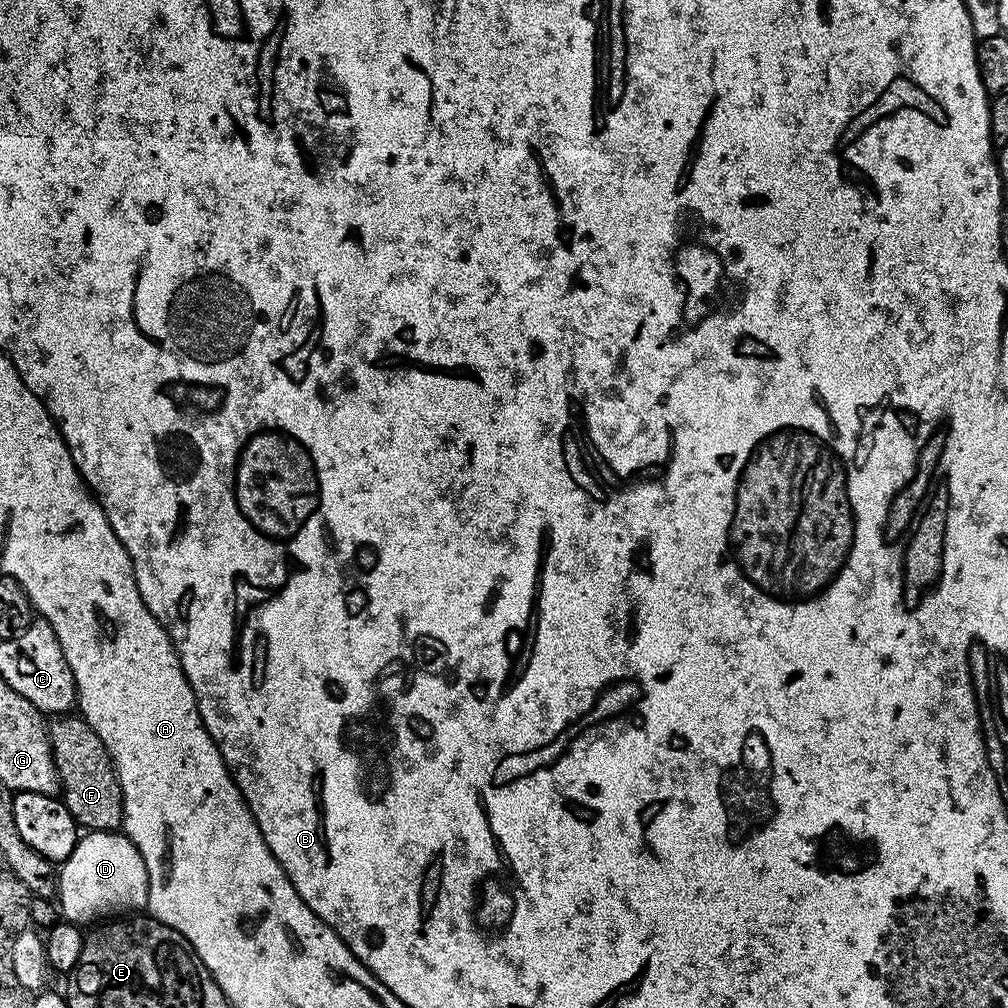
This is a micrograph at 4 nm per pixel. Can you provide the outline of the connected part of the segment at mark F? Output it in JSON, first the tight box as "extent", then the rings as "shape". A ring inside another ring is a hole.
{"extent":[48,714,124,831],"shape":[[[62,714],[49,721],[48,740],[51,742],[56,773],[60,778],[63,802],[77,825],[87,831],[119,831],[124,820],[124,795],[101,736],[83,717]]]}

